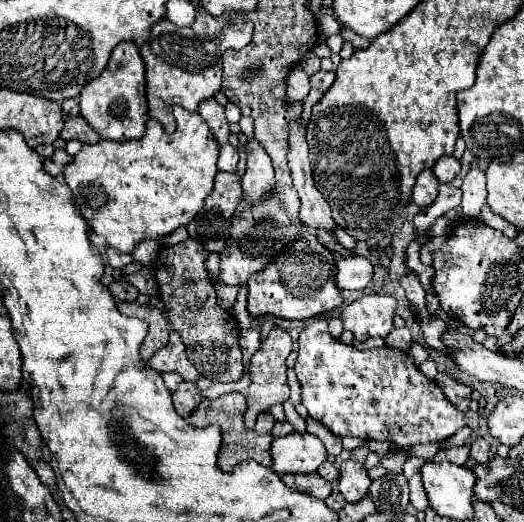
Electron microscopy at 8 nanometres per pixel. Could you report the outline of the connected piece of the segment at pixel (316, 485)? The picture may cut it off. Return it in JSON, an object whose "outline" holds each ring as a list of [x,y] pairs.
{"outline":[[[310,473],[310,475],[282,475],[282,481],[298,491],[310,493],[316,499],[326,499],[332,491],[330,491],[330,483],[324,481],[318,473]]]}

